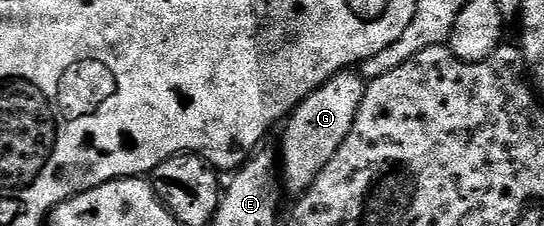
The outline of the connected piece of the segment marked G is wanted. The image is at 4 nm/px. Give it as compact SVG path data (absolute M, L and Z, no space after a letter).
M342 72L336 74L331 80L327 80L311 96L307 96L299 103L296 110L289 115L285 126L285 139L279 149L279 166L283 171L283 182L296 192L308 190L327 168L331 156L339 152L343 140L351 132L355 124L355 116L359 112L359 104L363 104L365 87L367 83L360 73Z

